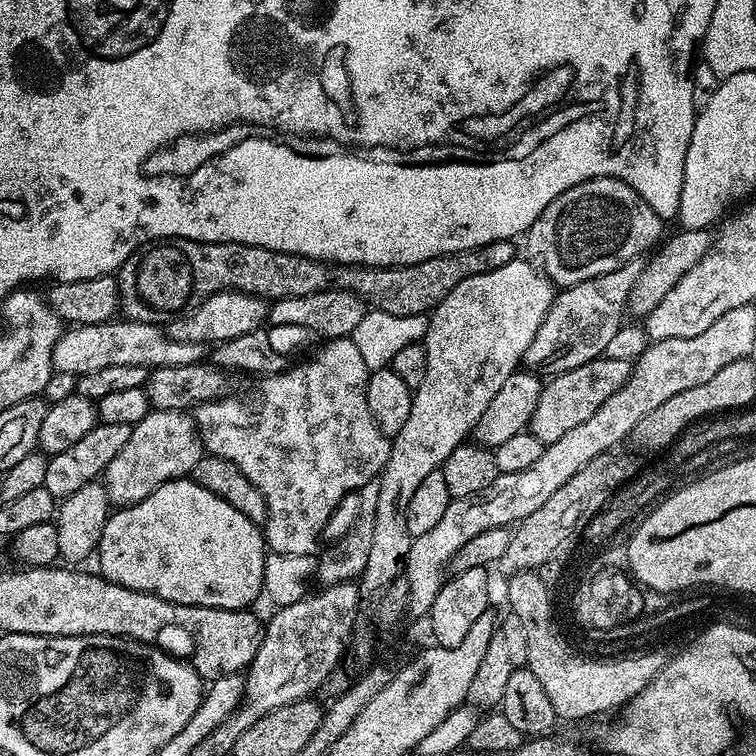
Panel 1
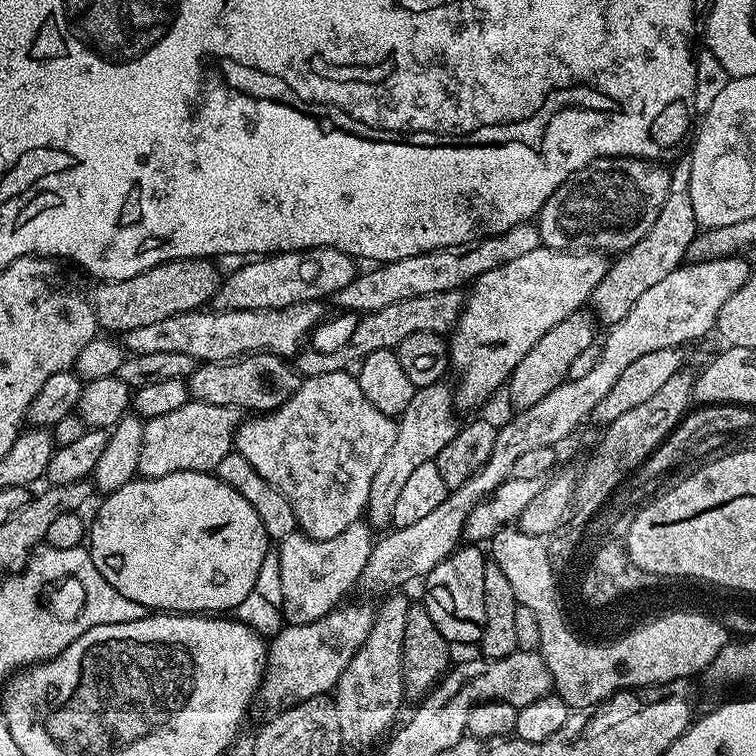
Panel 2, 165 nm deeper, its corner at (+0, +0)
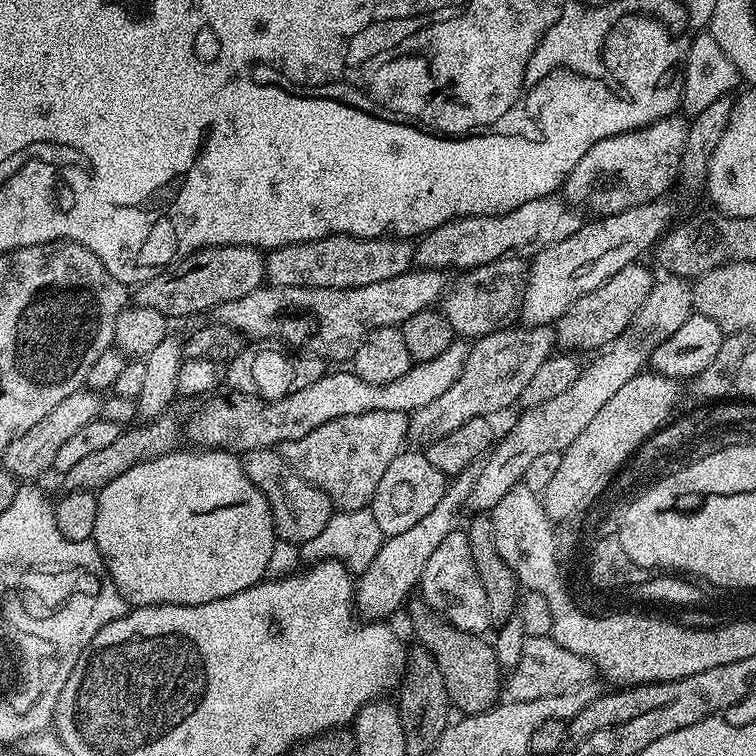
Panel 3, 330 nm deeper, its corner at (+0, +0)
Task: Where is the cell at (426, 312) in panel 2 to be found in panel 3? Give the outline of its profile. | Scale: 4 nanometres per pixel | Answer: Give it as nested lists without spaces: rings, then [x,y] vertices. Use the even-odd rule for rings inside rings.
[[[511,256],[461,273],[454,284],[454,291],[447,291],[440,302],[440,311],[450,322],[453,333],[466,340],[477,340],[497,331],[519,307],[528,269],[525,259]]]

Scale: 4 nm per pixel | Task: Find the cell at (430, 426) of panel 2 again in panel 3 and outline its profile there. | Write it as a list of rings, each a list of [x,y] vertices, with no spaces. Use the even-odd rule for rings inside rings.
[[[547,324],[508,327],[501,327],[489,336],[477,339],[471,345],[462,374],[454,386],[450,386],[450,390],[446,390],[441,397],[434,398],[434,402],[422,406],[422,410],[409,415],[408,440],[416,443],[413,445],[433,444],[438,438],[446,438],[446,434],[458,430],[462,422],[470,422],[470,418],[479,416],[495,417],[495,412],[519,401],[530,378],[534,378],[534,373],[542,367],[542,362],[553,355],[557,347],[556,333]]]

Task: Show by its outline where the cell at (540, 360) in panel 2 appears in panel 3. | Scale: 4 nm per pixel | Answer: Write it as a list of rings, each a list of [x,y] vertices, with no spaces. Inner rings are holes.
[[[637,262],[618,270],[618,274],[602,282],[602,286],[590,290],[590,294],[582,294],[578,302],[571,304],[559,320],[555,321],[557,345],[564,350],[576,350],[572,348],[581,348],[584,352],[590,351],[591,348],[603,350],[629,331],[633,327],[638,310],[642,310],[642,302],[650,298],[654,285],[654,275],[652,276],[651,270],[643,268],[642,265],[643,263]]]

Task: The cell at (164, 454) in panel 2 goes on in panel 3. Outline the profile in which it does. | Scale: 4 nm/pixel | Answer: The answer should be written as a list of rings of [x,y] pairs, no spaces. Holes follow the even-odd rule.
[[[454,342],[446,350],[446,354],[438,354],[438,358],[430,358],[430,362],[413,363],[402,378],[394,378],[394,382],[375,384],[362,382],[355,371],[328,372],[309,384],[301,383],[293,387],[288,395],[277,400],[260,400],[257,396],[233,395],[233,400],[216,400],[208,404],[192,421],[187,421],[186,436],[193,440],[193,445],[204,450],[219,450],[243,454],[246,450],[259,448],[276,448],[288,440],[306,438],[310,430],[318,430],[326,422],[334,422],[334,418],[350,418],[350,414],[370,414],[374,410],[394,410],[409,414],[422,410],[422,406],[439,398],[462,374],[464,363],[470,348],[467,343]]]

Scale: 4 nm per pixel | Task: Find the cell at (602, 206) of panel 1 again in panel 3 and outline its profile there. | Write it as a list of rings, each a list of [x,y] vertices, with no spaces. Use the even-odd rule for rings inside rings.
[[[673,114],[645,128],[594,142],[594,146],[578,158],[578,166],[574,166],[564,179],[563,199],[597,217],[613,216],[622,210],[661,199],[667,193],[664,191],[677,183],[680,175],[682,150],[686,150],[689,126],[689,121],[683,118],[683,115]]]

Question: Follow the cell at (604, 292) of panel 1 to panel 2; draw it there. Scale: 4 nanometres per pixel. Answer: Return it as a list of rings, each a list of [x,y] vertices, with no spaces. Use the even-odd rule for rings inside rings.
[[[682,158],[676,165],[671,165],[670,171],[670,190],[666,194],[666,202],[662,202],[658,218],[654,218],[654,226],[633,248],[627,248],[609,263],[602,282],[598,282],[592,292],[590,308],[601,325],[611,326],[622,322],[622,318],[630,314],[634,302],[638,302],[638,298],[642,298],[650,286],[662,282],[666,274],[685,263],[690,242],[694,242],[698,231],[694,205],[690,199],[690,159]]]

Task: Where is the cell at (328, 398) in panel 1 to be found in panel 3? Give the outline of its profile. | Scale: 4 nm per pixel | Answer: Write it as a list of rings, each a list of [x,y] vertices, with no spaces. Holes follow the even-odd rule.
[[[374,410],[370,414],[350,414],[350,418],[334,418],[334,422],[326,422],[318,426],[318,430],[310,430],[306,438],[288,440],[282,445],[284,461],[308,484],[320,488],[339,511],[357,511],[371,505],[374,490],[378,490],[378,482],[382,482],[382,474],[386,474],[386,466],[394,462],[398,453],[405,451],[408,440],[407,412],[394,410]]]

